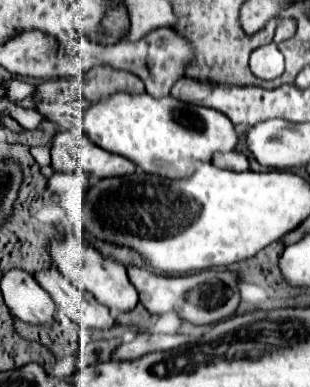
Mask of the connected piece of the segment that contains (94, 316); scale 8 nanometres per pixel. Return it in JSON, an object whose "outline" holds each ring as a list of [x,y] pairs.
{"outline":[[[42,270],[34,278],[52,296],[58,306],[58,312],[66,314],[78,326],[92,330],[108,330],[116,324],[106,306],[102,306],[90,292],[72,286],[68,280],[62,278],[58,270]]]}

